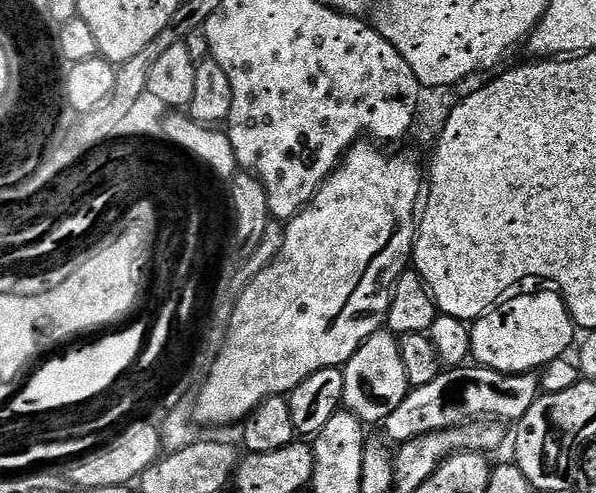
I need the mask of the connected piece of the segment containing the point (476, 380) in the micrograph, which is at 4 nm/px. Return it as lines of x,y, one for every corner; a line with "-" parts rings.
482,366
448,367
440,371
439,376
433,378
433,382
429,382
429,386
411,388
408,391
405,402
401,402
401,406
397,406
397,410
393,410
393,414
389,414
389,418
385,421
385,429
387,428
385,436
392,445
398,446
418,436
440,432
446,428
456,428
462,424
469,424
472,420
490,418
504,422
518,422
540,395
540,377
535,372
498,372

